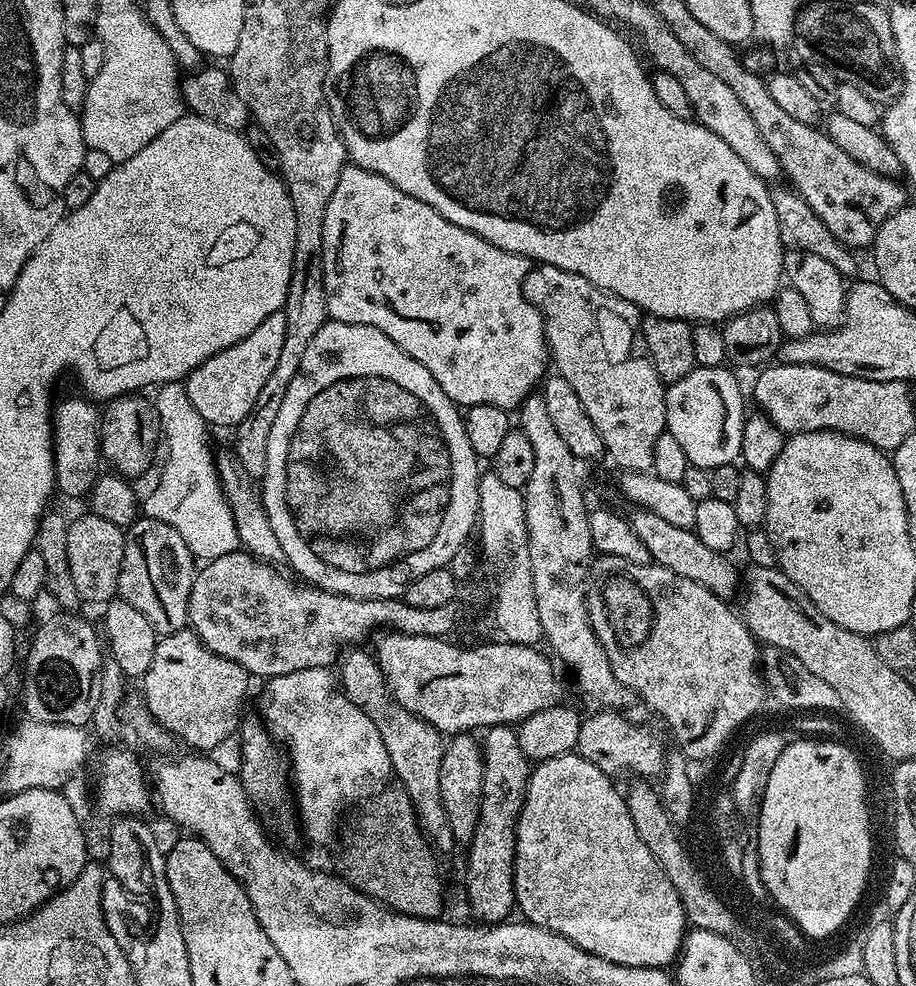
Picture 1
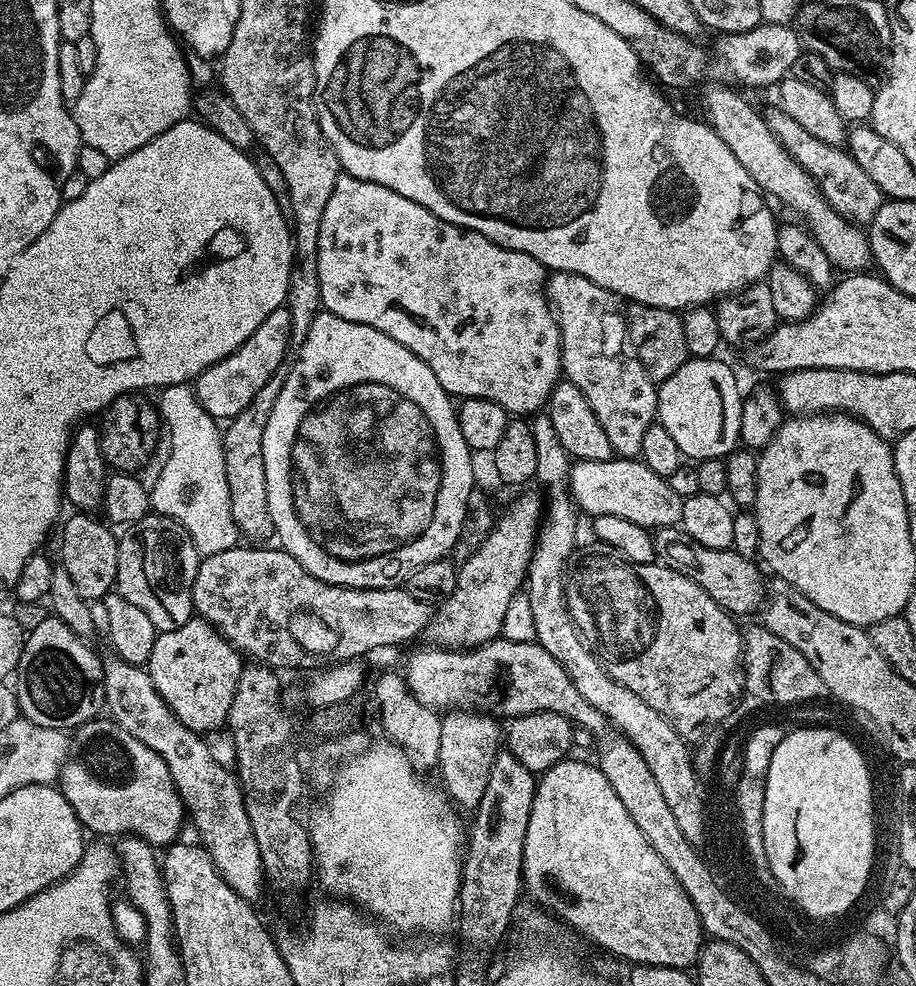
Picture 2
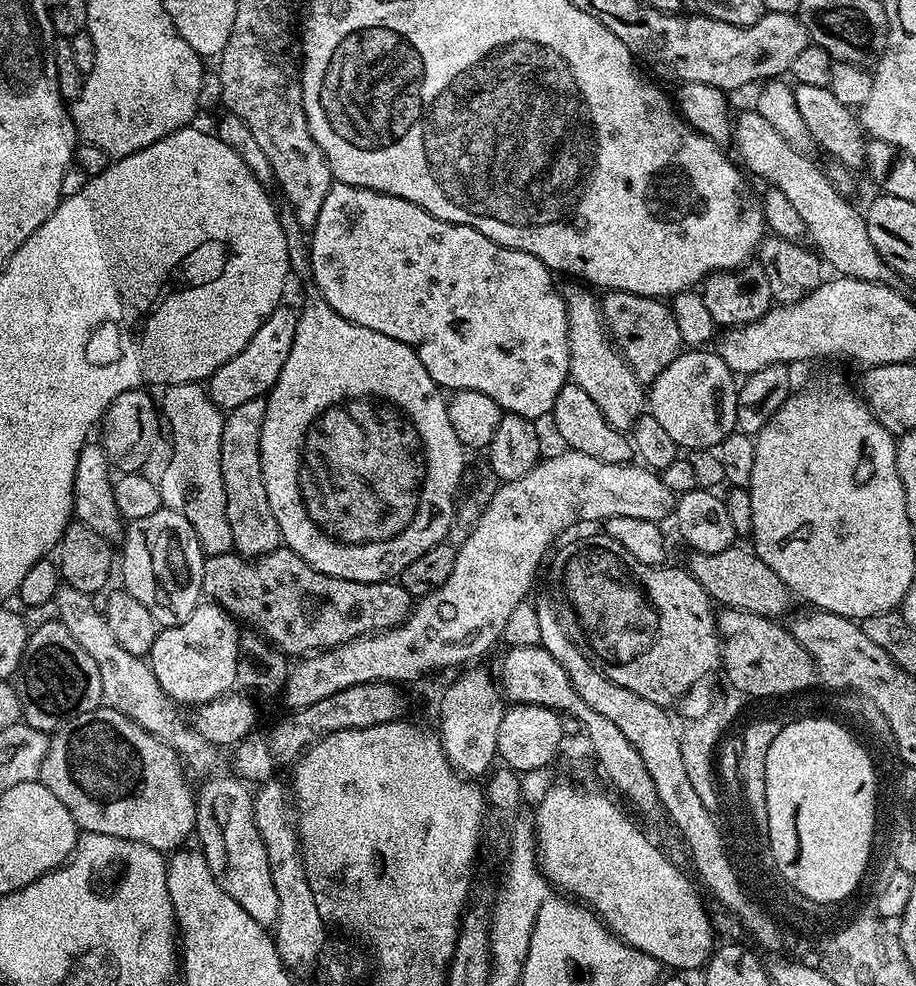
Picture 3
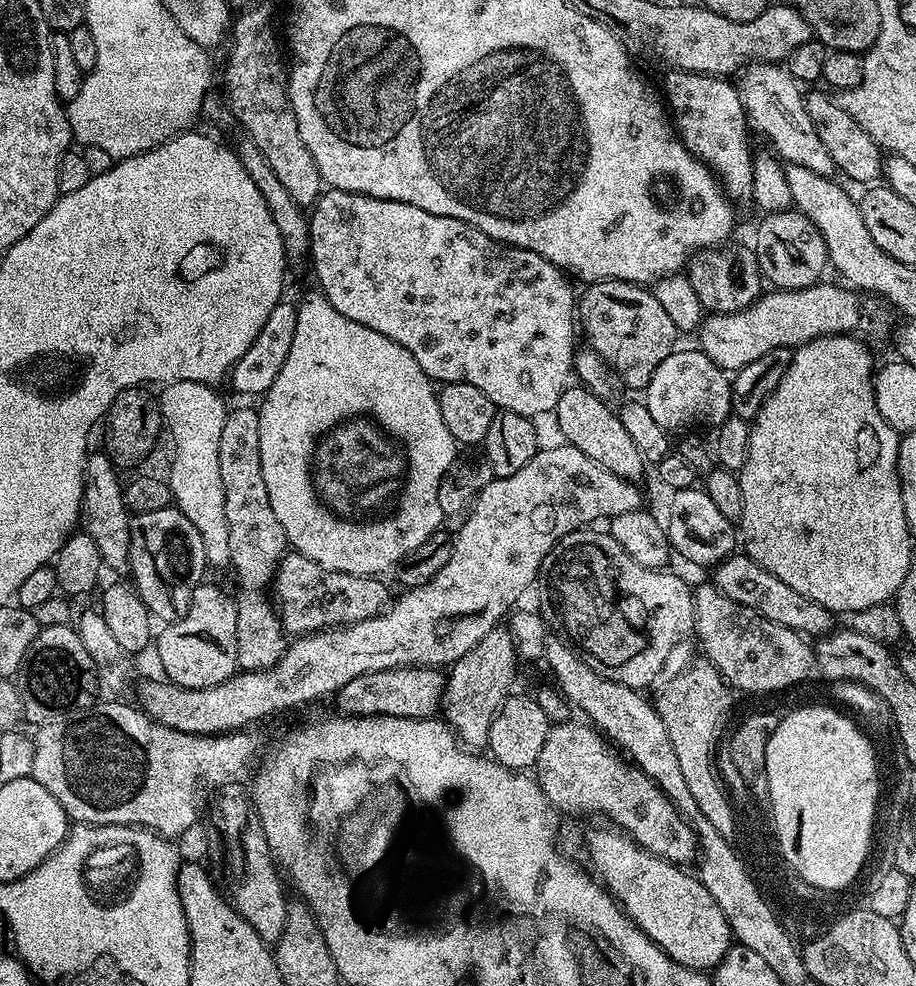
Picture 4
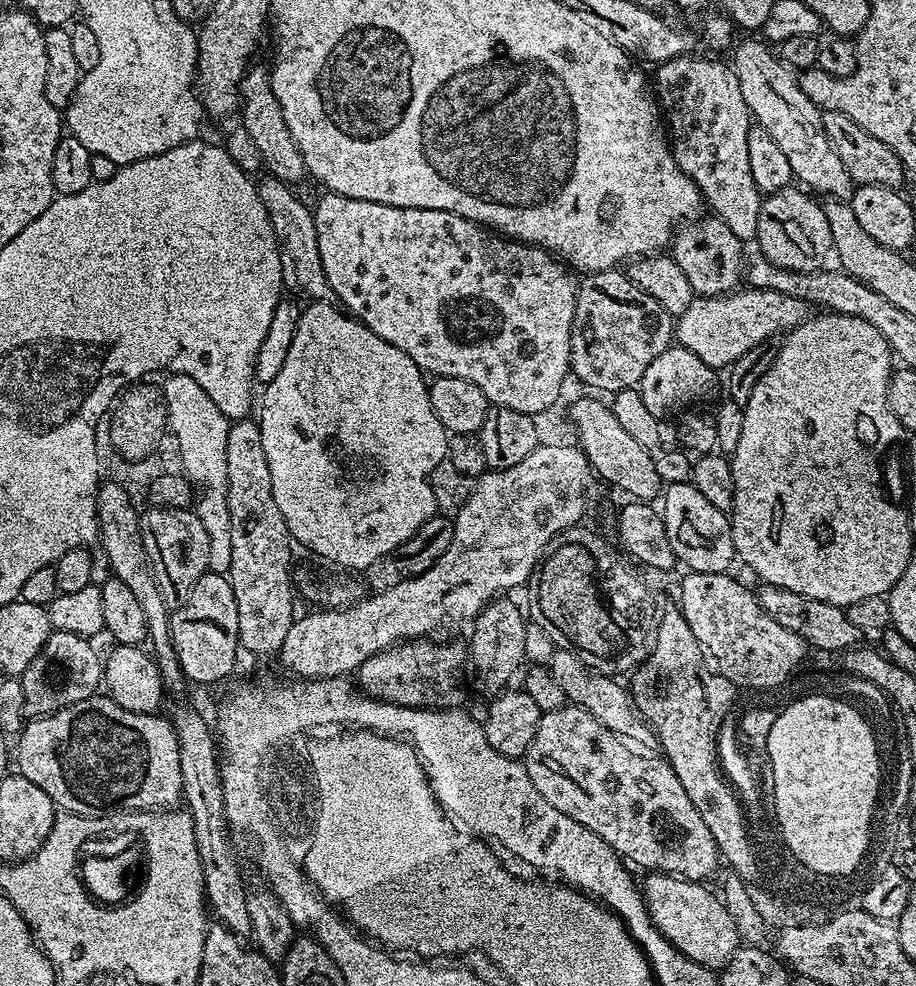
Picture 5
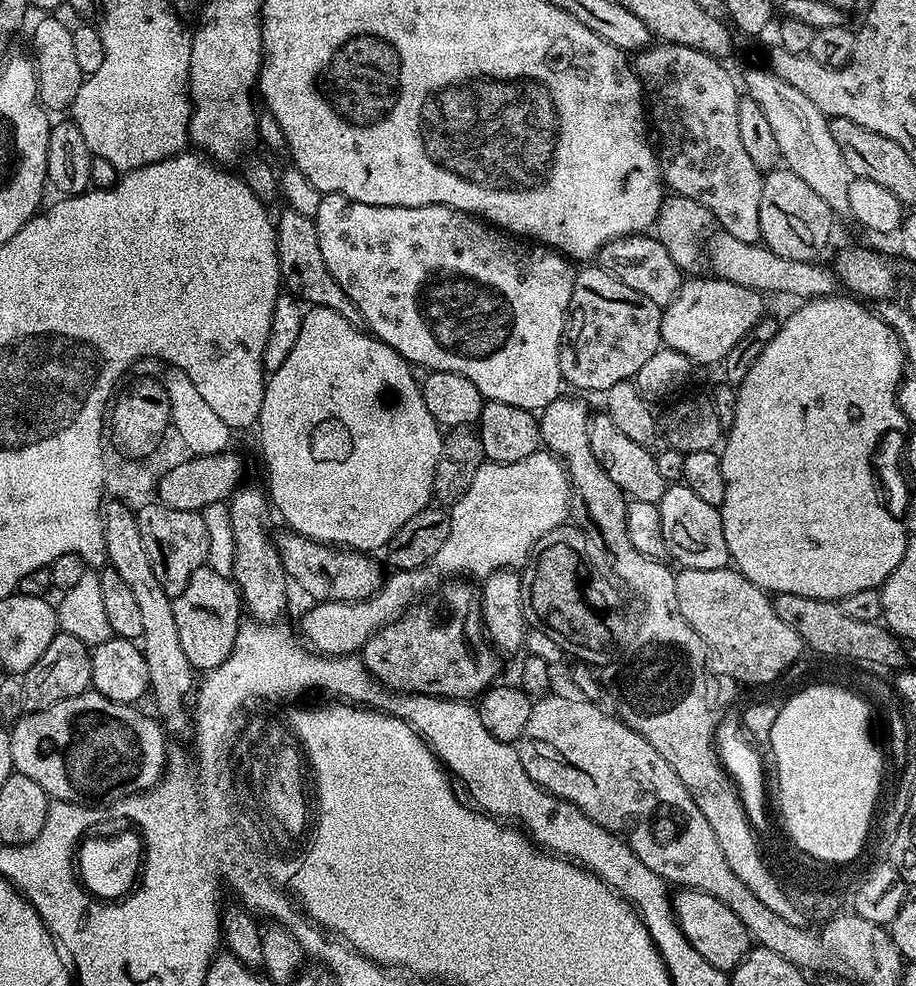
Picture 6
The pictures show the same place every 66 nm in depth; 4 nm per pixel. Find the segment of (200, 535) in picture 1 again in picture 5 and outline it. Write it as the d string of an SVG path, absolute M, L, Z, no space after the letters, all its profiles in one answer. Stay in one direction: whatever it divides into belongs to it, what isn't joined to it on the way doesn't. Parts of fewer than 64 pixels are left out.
M173 372L165 375L163 379L168 383L168 402L169 408L172 410L172 424L173 428L176 428L177 435L180 436L180 443L183 444L184 462L188 469L196 472L200 484L204 485L206 489L198 495L194 511L202 522L202 526L206 526L206 534L210 542L208 567L212 570L227 570L230 566L230 510L226 506L226 498L228 497L226 434L230 422L222 414L222 410L218 410L218 406L214 406L210 394L206 394L206 390L202 390L202 386L198 386L198 382L194 382L194 378L186 378L186 374Z

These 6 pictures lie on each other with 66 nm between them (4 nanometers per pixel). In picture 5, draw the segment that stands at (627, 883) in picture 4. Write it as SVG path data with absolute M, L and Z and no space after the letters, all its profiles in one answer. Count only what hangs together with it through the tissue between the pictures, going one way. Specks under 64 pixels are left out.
M654 872L645 877L642 880L644 901L650 918L664 937L686 954L686 958L713 970L723 969L742 944L738 926L734 926L734 918L730 918L730 910L726 910L723 899L699 880L682 880L679 876L667 876L665 872Z

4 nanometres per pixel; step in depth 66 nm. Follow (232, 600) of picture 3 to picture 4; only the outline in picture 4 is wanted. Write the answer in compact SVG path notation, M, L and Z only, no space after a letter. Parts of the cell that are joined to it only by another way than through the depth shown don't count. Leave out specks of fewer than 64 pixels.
M295 550L289 551L276 567L276 578L271 591L276 591L274 603L284 624L285 633L293 637L322 632L326 628L341 628L343 624L362 622L378 616L390 603L388 588L380 576L342 574L318 566L310 558Z

